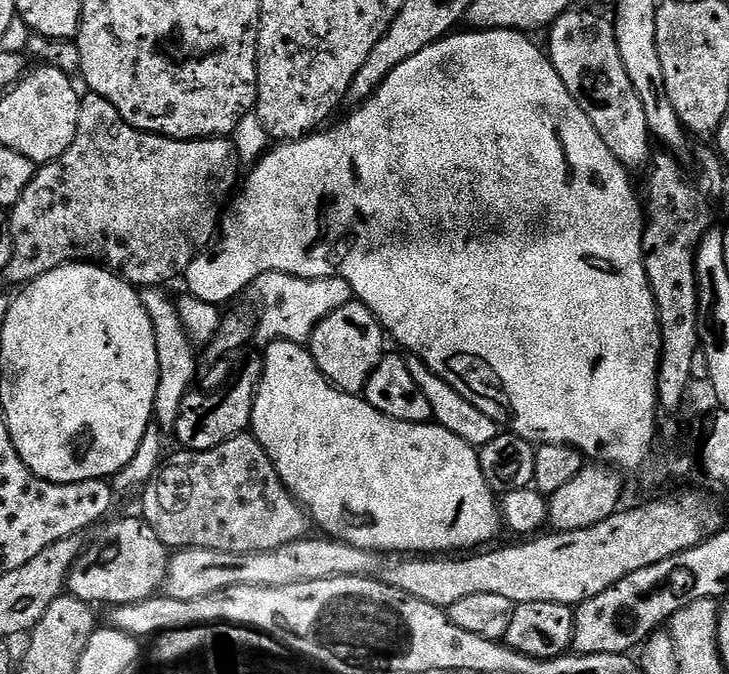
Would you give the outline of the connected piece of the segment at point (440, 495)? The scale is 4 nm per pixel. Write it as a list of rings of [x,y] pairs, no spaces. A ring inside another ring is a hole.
[[[276,340],[263,349],[264,377],[260,379],[260,388],[256,391],[256,401],[252,407],[252,422],[250,425],[251,435],[266,450],[270,462],[278,470],[282,482],[288,491],[296,497],[296,501],[302,505],[309,517],[321,528],[325,537],[333,540],[341,540],[347,544],[353,544],[359,548],[365,548],[367,552],[385,554],[384,552],[404,552],[400,554],[452,554],[455,548],[466,548],[462,550],[476,550],[481,546],[493,543],[499,532],[502,532],[502,521],[500,518],[500,506],[497,493],[482,478],[482,466],[480,465],[480,453],[472,448],[458,434],[450,434],[440,424],[429,422],[427,424],[411,424],[390,418],[382,414],[382,410],[374,410],[370,402],[363,395],[351,396],[349,392],[342,392],[339,388],[327,380],[318,370],[311,352],[302,344]]]

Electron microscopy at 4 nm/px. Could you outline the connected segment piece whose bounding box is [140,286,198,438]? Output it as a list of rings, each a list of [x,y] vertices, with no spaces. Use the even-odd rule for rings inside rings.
[[[163,287],[145,288],[140,292],[142,302],[152,319],[156,345],[158,346],[158,394],[154,398],[152,415],[154,423],[160,428],[164,438],[171,437],[176,430],[178,410],[182,410],[182,402],[189,392],[193,391],[198,380],[198,352],[193,340],[183,328],[182,318],[179,317],[177,301],[164,293]]]

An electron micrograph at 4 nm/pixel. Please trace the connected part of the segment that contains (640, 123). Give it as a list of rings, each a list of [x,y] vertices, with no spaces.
[[[569,10],[563,12],[560,17],[547,29],[548,44],[546,43],[546,55],[552,61],[554,70],[558,70],[558,78],[566,82],[566,90],[570,90],[570,98],[578,102],[582,114],[590,118],[594,130],[602,137],[602,142],[622,162],[622,166],[629,170],[643,169],[651,161],[654,155],[654,137],[646,126],[646,110],[642,110],[642,101],[634,90],[630,78],[626,75],[626,66],[622,62],[622,54],[618,54],[618,38],[616,29],[611,19],[603,20],[596,12],[576,12]]]

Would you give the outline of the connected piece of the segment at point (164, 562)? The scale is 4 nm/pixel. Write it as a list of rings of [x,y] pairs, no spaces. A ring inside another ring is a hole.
[[[139,515],[111,520],[101,523],[91,533],[92,540],[90,536],[84,551],[68,572],[67,591],[74,598],[93,606],[149,600],[165,587],[170,549],[162,542],[162,538],[158,538],[158,534],[154,534],[154,526],[147,524]]]

